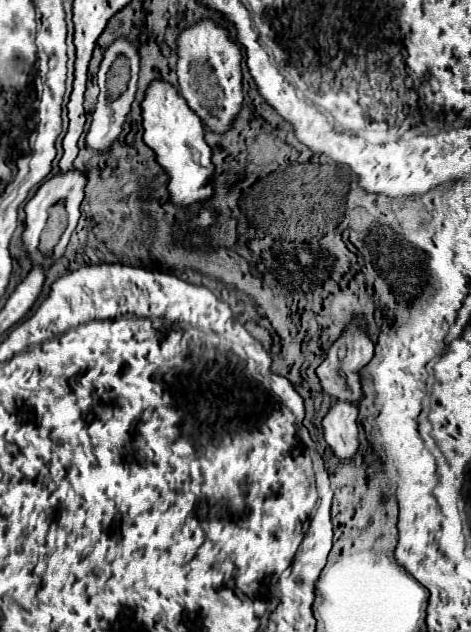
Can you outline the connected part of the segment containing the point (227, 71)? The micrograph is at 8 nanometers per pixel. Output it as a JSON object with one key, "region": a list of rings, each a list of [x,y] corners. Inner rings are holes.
{"region":[[[202,20],[194,24],[192,28],[184,30],[178,38],[178,82],[180,82],[180,94],[186,98],[186,104],[196,112],[196,116],[202,120],[206,128],[210,128],[214,134],[226,134],[242,110],[242,74],[240,74],[240,46],[230,38],[226,28],[216,26],[212,20]]]}

